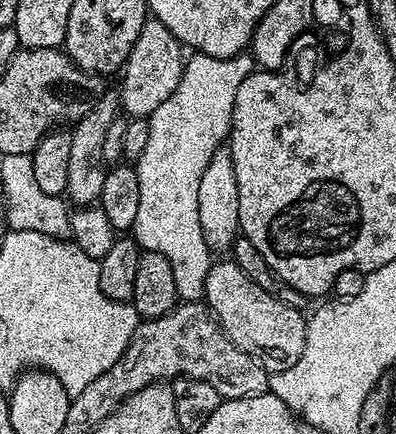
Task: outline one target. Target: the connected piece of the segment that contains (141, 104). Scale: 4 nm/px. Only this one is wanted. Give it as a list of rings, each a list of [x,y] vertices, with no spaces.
[[[152,17],[146,18],[143,29],[139,29],[139,37],[127,57],[125,66],[120,72],[119,107],[126,116],[148,117],[152,115],[179,85],[187,62],[183,54],[183,45],[173,36],[171,29]]]

